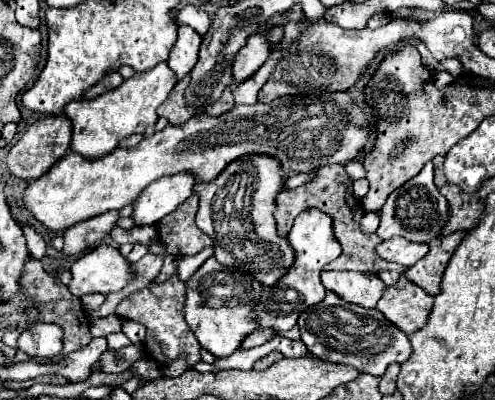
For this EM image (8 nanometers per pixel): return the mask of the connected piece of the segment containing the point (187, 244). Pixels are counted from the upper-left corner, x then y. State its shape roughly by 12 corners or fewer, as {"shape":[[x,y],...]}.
{"shape":[[198,197],[158,221],[168,255],[196,255],[212,239],[194,223]]}

